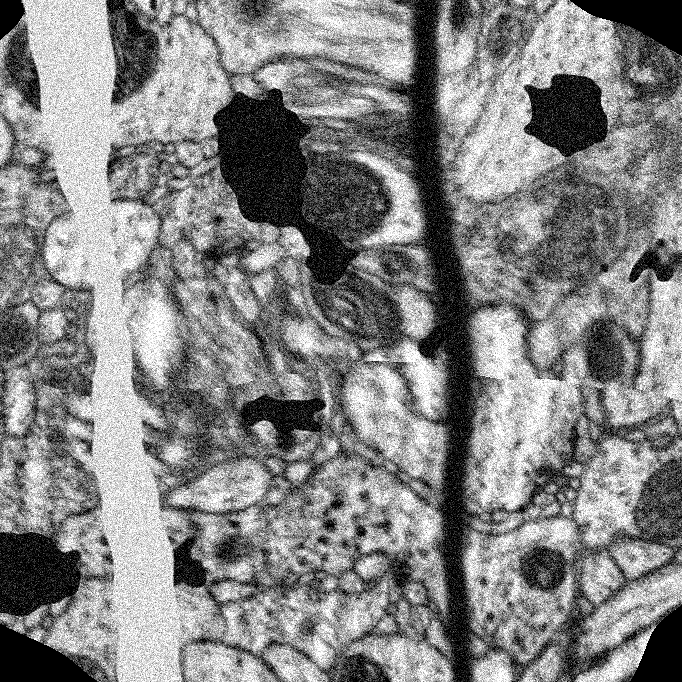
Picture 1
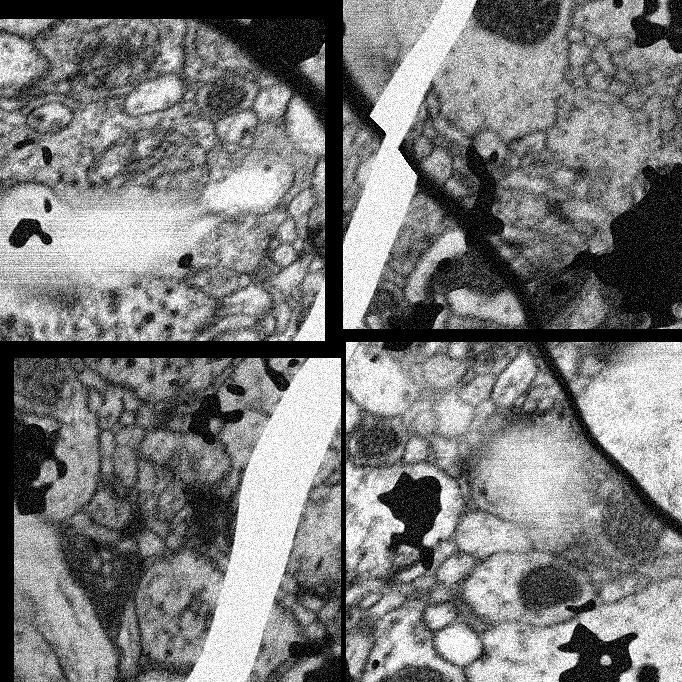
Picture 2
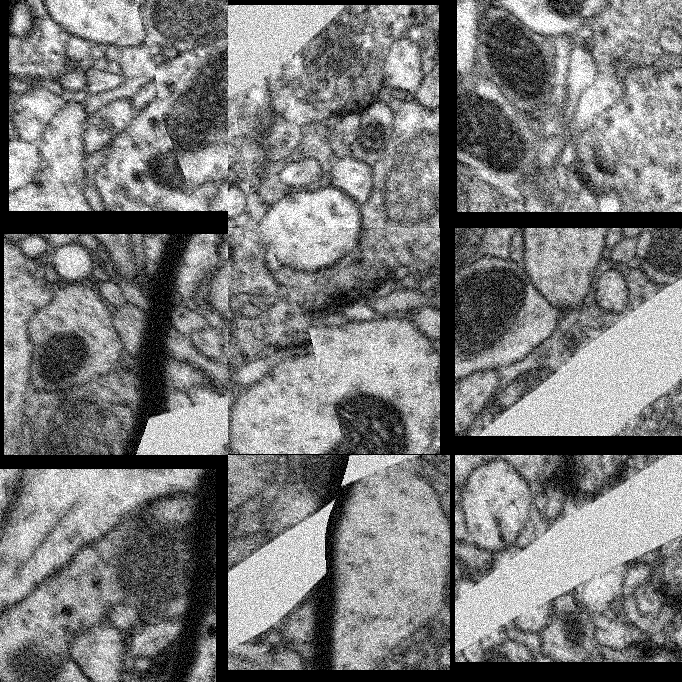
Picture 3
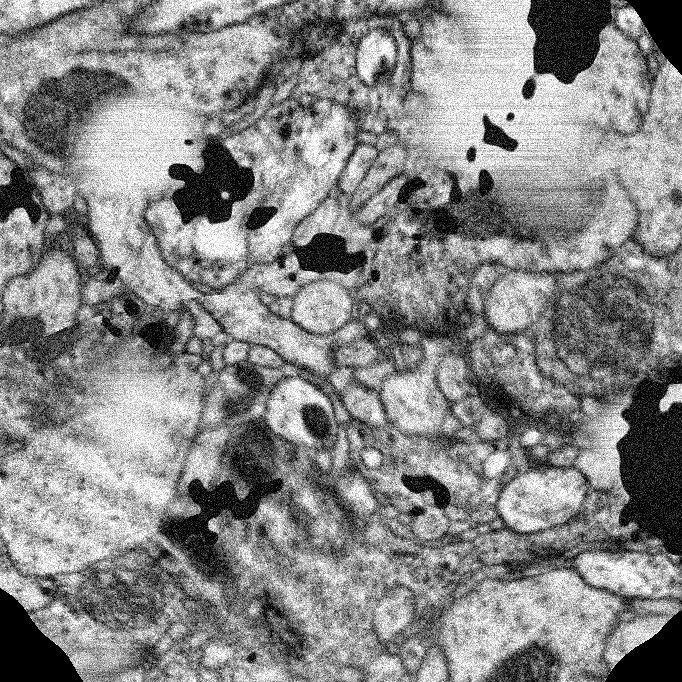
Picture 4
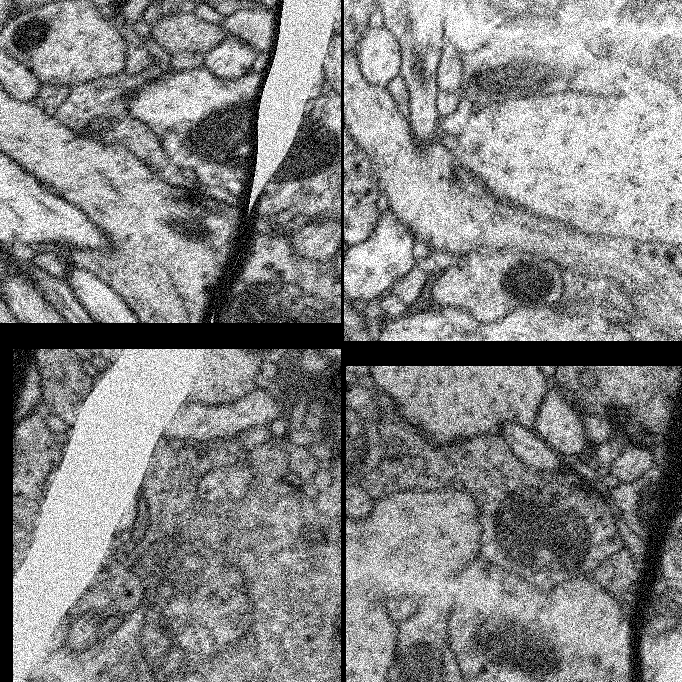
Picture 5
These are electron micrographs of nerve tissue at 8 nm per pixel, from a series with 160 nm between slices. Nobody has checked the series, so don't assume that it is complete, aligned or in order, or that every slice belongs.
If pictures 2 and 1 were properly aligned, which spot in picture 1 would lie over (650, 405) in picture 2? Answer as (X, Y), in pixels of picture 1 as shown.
(509, 131)

